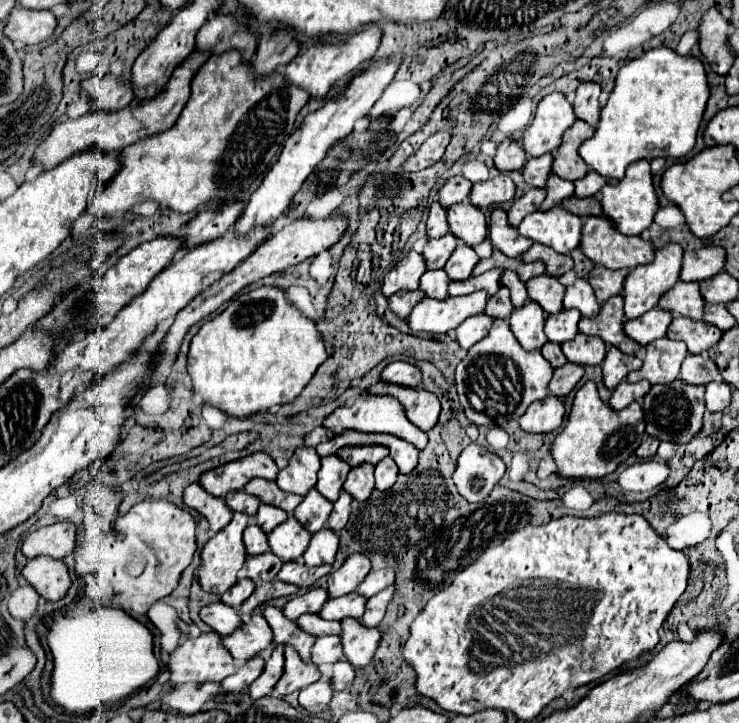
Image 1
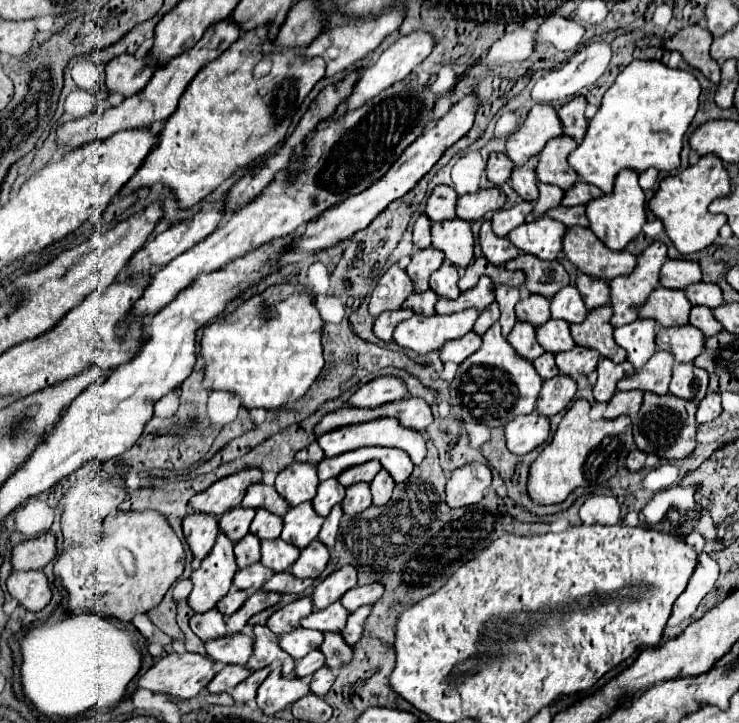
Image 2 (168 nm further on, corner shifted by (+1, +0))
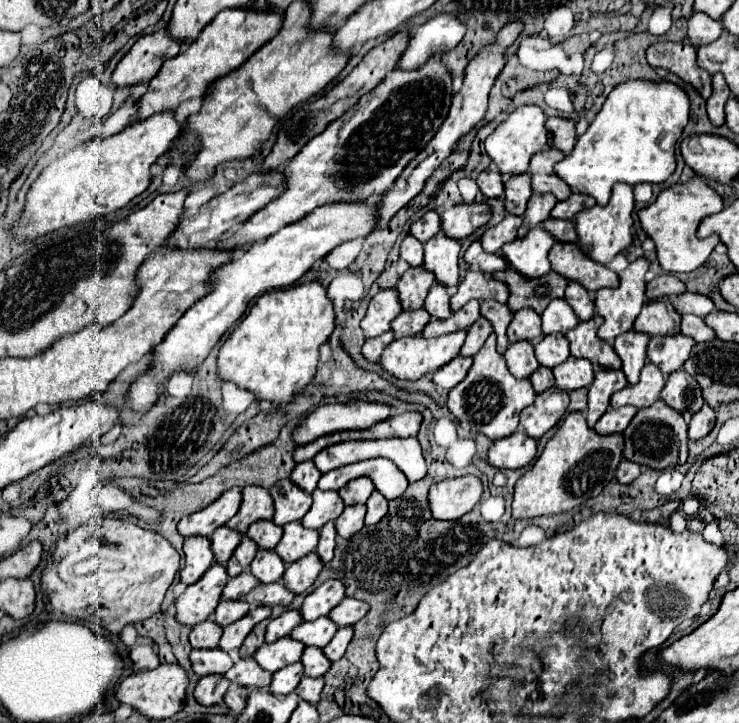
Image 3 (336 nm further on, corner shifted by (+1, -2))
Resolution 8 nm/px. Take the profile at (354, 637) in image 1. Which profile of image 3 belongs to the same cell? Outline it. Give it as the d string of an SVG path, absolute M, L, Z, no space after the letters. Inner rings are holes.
M304 648L304 654L302 654L302 660L304 664L304 674L306 676L312 676L312 678L318 678L318 676L324 676L326 670L330 668L330 662L328 658L324 656L324 652L320 648Z

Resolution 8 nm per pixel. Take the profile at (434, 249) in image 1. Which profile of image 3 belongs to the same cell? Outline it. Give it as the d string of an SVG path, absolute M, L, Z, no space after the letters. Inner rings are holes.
M422 266L420 268L408 268L396 286L402 310L422 308L424 298L426 298L432 284L434 284L432 272L426 272Z

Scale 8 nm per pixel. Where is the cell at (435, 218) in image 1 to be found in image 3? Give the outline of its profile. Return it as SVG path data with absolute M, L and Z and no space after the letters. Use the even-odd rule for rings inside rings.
M406 236L400 244L400 258L406 260L410 266L422 266L424 246L414 236Z

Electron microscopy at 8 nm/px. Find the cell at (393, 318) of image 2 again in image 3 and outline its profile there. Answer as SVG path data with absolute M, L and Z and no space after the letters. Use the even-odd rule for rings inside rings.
M392 330L388 334L382 334L378 338L372 338L372 340L366 340L364 346L362 346L362 356L368 360L368 362L378 362L382 350L394 340L394 334Z

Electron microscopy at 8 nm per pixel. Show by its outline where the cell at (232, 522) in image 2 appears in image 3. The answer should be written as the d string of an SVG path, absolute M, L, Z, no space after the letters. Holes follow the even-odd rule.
M220 526L214 534L212 534L212 552L214 552L214 558L218 564L226 564L228 558L232 556L234 548L240 544L242 540L242 534L236 532L236 530L230 530L226 526Z

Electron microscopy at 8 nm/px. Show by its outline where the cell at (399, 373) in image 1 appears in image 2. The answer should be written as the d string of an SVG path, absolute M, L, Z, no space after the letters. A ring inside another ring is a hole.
M380 376L380 378L366 382L362 388L358 388L350 396L348 404L358 406L358 408L372 408L372 406L380 406L384 402L402 400L406 396L408 396L408 388L406 388L406 382L402 378Z

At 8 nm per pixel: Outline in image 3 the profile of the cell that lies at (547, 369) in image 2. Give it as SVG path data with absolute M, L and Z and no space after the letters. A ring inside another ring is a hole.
M538 368L532 376L530 376L530 382L532 382L532 388L536 394L544 392L546 388L552 388L554 386L554 380L552 380L552 370L548 368Z

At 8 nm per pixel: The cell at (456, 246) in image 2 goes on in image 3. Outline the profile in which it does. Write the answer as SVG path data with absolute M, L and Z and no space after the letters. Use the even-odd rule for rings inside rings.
M442 232L424 244L424 270L432 272L436 282L452 288L458 284L460 242L450 240Z

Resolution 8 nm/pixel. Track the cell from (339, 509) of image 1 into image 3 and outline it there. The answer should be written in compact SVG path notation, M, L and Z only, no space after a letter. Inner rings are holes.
M328 522L320 530L320 540L318 540L318 548L316 548L316 554L324 564L328 564L332 560L334 544L336 544L336 528L334 528L334 522Z

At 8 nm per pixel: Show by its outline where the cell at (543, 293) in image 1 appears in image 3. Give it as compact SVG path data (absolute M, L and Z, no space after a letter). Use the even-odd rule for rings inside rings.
M524 308L514 314L510 326L508 326L508 342L520 342L520 340L534 340L542 334L540 330L540 316L532 312L530 308Z

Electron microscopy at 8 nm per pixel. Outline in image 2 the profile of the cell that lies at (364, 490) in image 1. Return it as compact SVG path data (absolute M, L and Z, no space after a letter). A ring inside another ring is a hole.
M358 482L356 486L346 488L346 498L342 500L342 510L346 514L360 514L372 504L372 494L370 494L370 484Z

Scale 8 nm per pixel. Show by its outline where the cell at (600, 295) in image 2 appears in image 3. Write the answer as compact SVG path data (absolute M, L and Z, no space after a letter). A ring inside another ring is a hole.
M570 282L566 292L564 292L564 300L570 304L570 308L576 312L578 320L580 322L586 322L594 316L594 304L592 304L592 298L590 294L580 288L578 282Z

